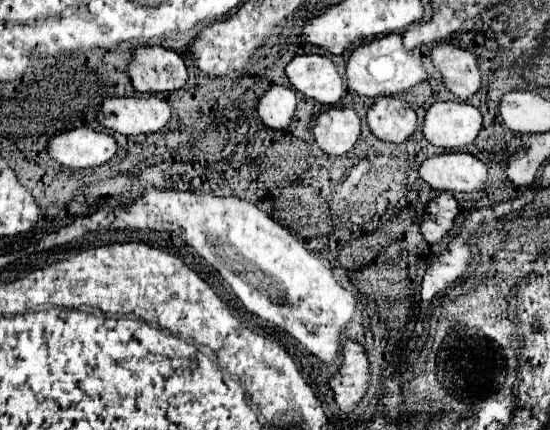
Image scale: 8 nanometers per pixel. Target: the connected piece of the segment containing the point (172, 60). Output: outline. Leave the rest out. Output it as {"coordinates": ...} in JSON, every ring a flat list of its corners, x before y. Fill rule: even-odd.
{"coordinates":[[138,47,128,69,132,85,140,93,162,93,184,89,188,67,182,55,164,47]]}

